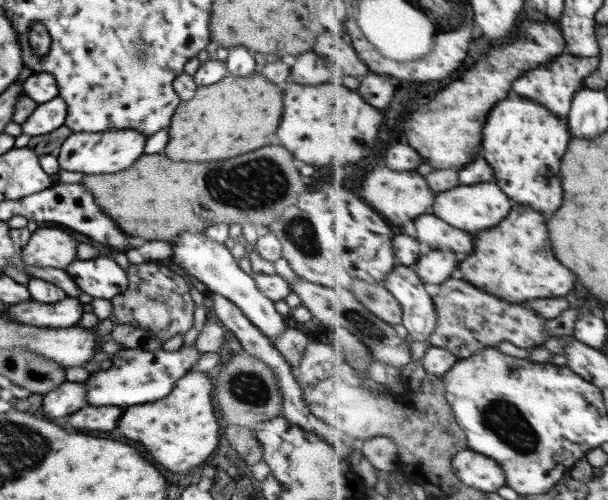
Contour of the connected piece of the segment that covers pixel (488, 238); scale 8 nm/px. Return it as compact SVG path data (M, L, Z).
M516 206L512 216L508 216L500 228L492 228L476 236L474 252L460 264L460 272L470 284L476 284L487 294L494 294L495 298L512 304L566 296L574 288L576 280L574 272L562 266L548 246L548 228L544 216L532 208L522 206Z

